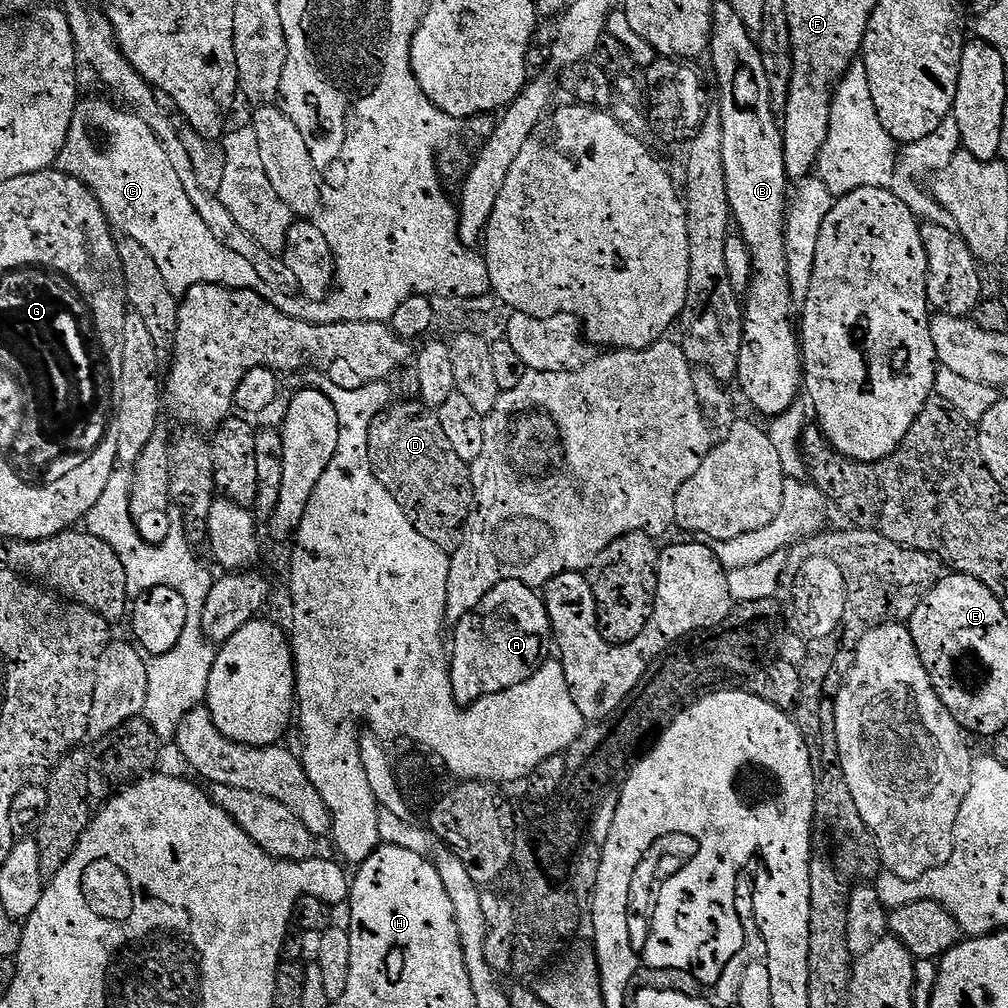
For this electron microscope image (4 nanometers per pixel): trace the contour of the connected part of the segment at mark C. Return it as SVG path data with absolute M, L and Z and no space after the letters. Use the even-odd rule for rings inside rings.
M81 99L72 115L68 140L60 151L59 167L92 189L109 221L116 226L121 224L126 230L124 232L137 240L152 262L163 268L162 277L167 278L172 292L185 294L199 284L220 284L223 288L246 288L249 292L260 292L262 281L258 272L243 267L240 258L224 250L201 224L201 220L193 215L181 191L178 174L174 166L169 165L165 151L154 138L150 126L146 126L140 116L120 108L115 108L108 100Z

